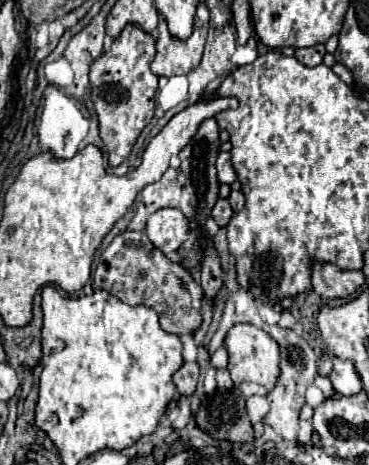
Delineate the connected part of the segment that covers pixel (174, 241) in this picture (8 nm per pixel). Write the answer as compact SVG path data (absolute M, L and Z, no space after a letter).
M163 208L149 216L145 232L161 252L169 254L179 250L179 246L187 240L189 220L179 208Z

